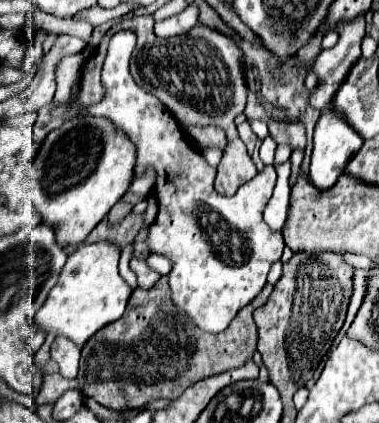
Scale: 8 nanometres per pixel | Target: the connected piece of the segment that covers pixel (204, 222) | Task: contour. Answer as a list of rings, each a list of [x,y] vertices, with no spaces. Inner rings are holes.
[[[129,30],[117,32],[111,38],[109,52],[107,52],[103,72],[101,72],[101,80],[103,80],[107,94],[99,104],[89,106],[87,114],[105,116],[115,126],[123,128],[127,136],[131,136],[131,140],[137,146],[135,178],[141,176],[145,166],[149,164],[157,170],[155,192],[159,200],[159,212],[157,212],[155,222],[149,226],[149,246],[153,252],[163,254],[169,260],[173,260],[169,284],[171,284],[173,302],[177,304],[177,308],[187,312],[187,316],[193,318],[193,322],[205,332],[223,332],[231,324],[231,320],[237,316],[237,312],[245,308],[247,304],[251,304],[251,300],[263,290],[271,264],[281,258],[283,248],[285,248],[281,240],[281,232],[273,232],[263,222],[263,216],[261,216],[275,186],[275,172],[273,172],[273,166],[265,166],[263,172],[257,172],[257,176],[249,180],[247,184],[243,184],[237,190],[237,194],[233,194],[231,198],[217,194],[213,188],[215,168],[209,166],[195,148],[191,148],[179,124],[171,116],[171,112],[153,94],[145,92],[143,88],[137,88],[135,80],[131,78],[129,58],[131,58],[133,48],[135,48],[135,36]]]

